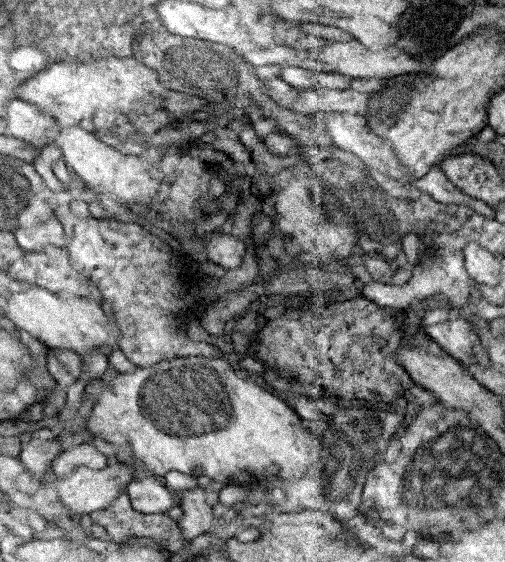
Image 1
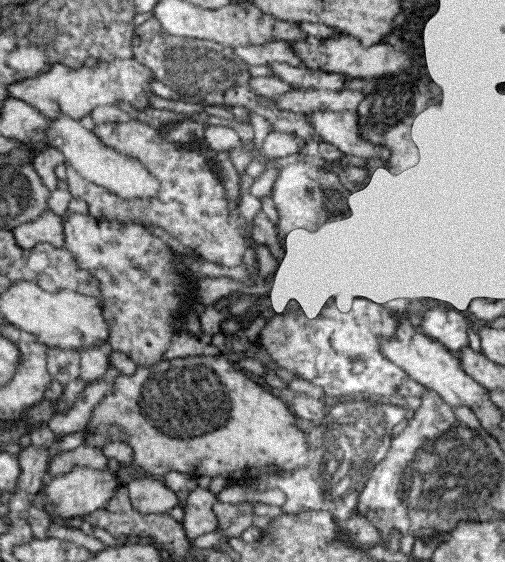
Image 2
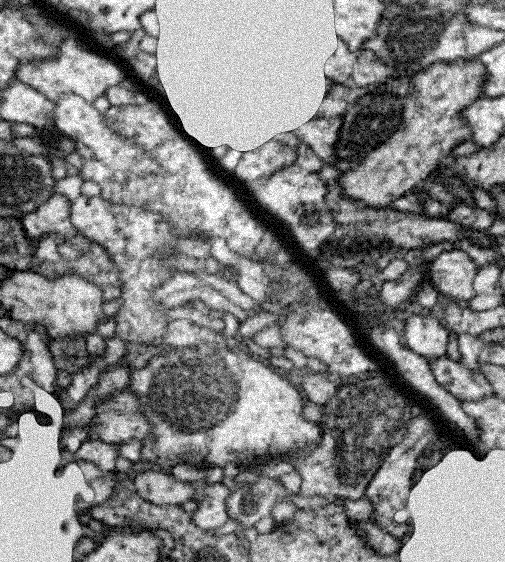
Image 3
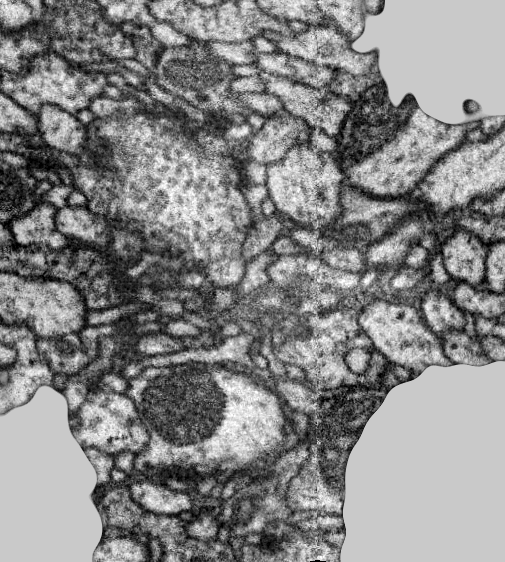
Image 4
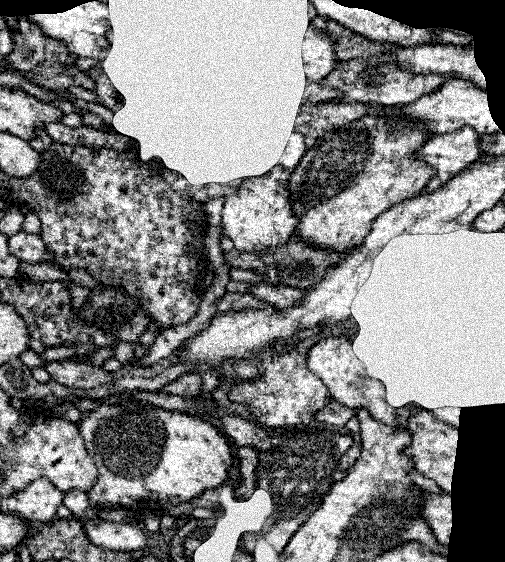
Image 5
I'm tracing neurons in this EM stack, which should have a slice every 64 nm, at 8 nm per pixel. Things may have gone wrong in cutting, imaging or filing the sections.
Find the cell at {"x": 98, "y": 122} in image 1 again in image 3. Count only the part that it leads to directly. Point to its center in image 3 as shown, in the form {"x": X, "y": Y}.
{"x": 119, "y": 96}

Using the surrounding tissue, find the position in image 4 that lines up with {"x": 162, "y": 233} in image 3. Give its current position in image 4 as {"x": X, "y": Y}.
{"x": 146, "y": 249}

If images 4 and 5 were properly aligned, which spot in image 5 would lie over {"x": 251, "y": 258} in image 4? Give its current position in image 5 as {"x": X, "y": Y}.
{"x": 204, "y": 296}

